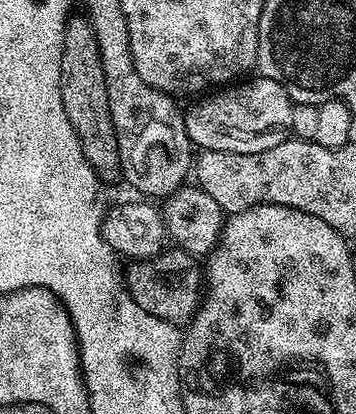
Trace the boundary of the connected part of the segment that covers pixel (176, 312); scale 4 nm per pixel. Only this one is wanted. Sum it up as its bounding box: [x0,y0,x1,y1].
[124,247,204,327]

